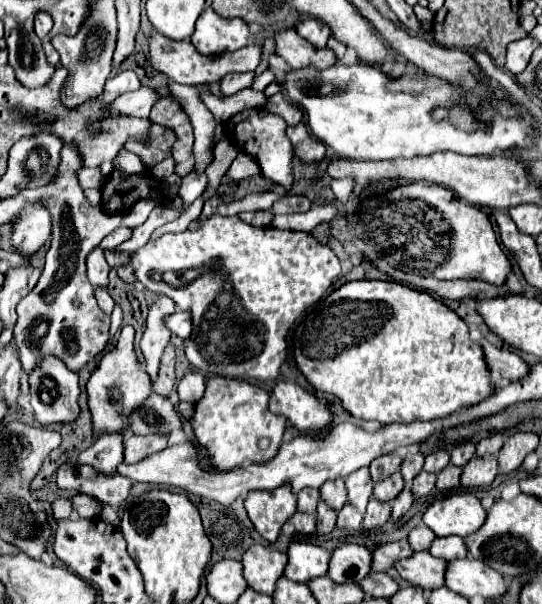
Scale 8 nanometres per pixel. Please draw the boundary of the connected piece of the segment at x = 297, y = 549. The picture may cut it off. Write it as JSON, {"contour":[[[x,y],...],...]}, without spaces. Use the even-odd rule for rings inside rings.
{"contour":[[[292,541],[288,547],[288,565],[284,569],[284,577],[308,583],[316,577],[324,577],[328,573],[328,561],[332,553],[314,543]]]}

